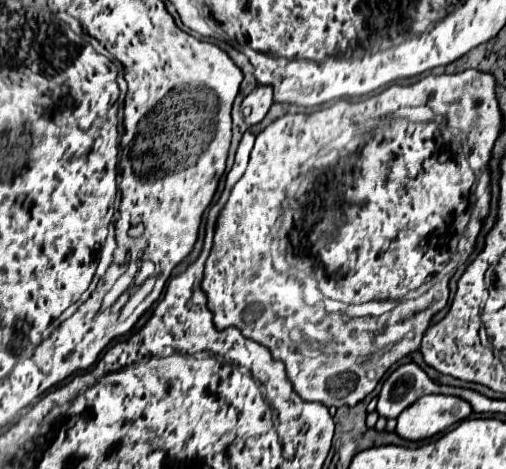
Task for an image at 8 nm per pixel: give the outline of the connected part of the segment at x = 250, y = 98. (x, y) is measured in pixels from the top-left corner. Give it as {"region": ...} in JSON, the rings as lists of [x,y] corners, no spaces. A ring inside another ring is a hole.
{"region":[[[261,85],[253,93],[249,93],[241,103],[241,115],[243,115],[245,123],[247,125],[261,123],[269,111],[271,103],[273,103],[273,87],[269,87],[269,85]]]}

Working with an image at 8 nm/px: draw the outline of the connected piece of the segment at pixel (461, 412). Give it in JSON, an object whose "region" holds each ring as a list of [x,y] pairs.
{"region":[[[423,395],[397,419],[397,433],[403,439],[419,441],[447,431],[457,421],[473,413],[471,405],[453,395]]]}

